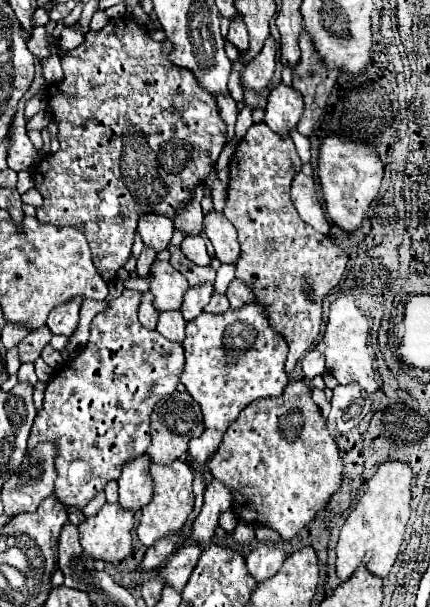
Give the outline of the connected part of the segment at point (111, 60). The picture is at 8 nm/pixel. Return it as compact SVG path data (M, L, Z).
M123 16L123 18L115 18L111 20L103 30L99 32L91 32L87 34L85 42L71 50L67 56L61 56L63 62L63 72L65 78L63 82L49 86L49 98L47 98L47 110L53 112L53 118L57 120L59 126L59 134L57 140L61 144L61 148L55 154L45 156L39 166L37 172L33 176L35 180L35 188L39 190L39 194L43 196L43 206L37 208L37 218L45 224L57 224L57 226L75 226L79 228L93 252L93 264L99 270L101 278L105 282L111 282L117 274L119 268L125 266L125 262L131 256L131 246L133 246L133 234L139 222L139 216L145 212L159 212L163 216L173 218L177 208L181 208L189 198L191 198L191 188L195 188L195 184L199 184L199 180L205 180L205 176L211 172L211 168L215 166L223 144L225 144L225 124L219 116L219 108L217 102L211 94L203 92L195 80L195 76L191 72L187 72L185 68L175 68L171 62L167 62L167 54L171 52L171 44L169 42L155 42L147 36L147 32L131 18L131 16Z

